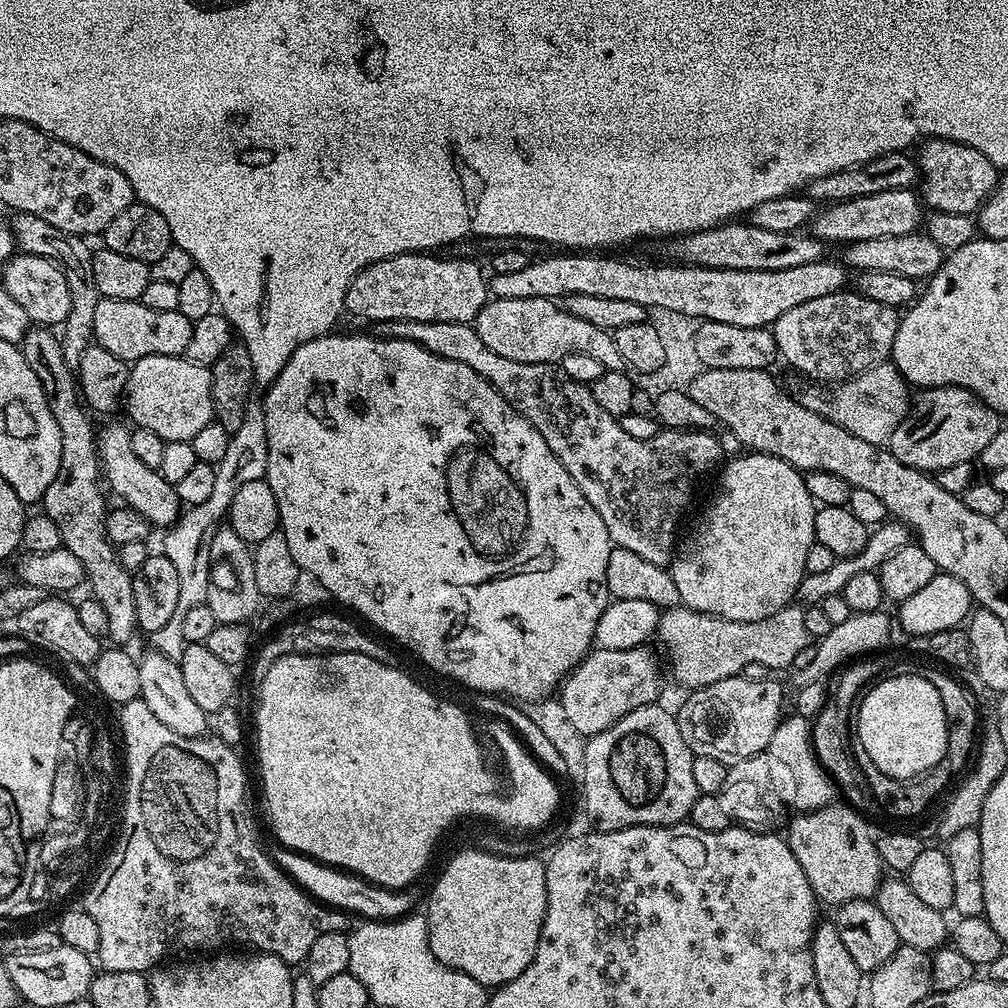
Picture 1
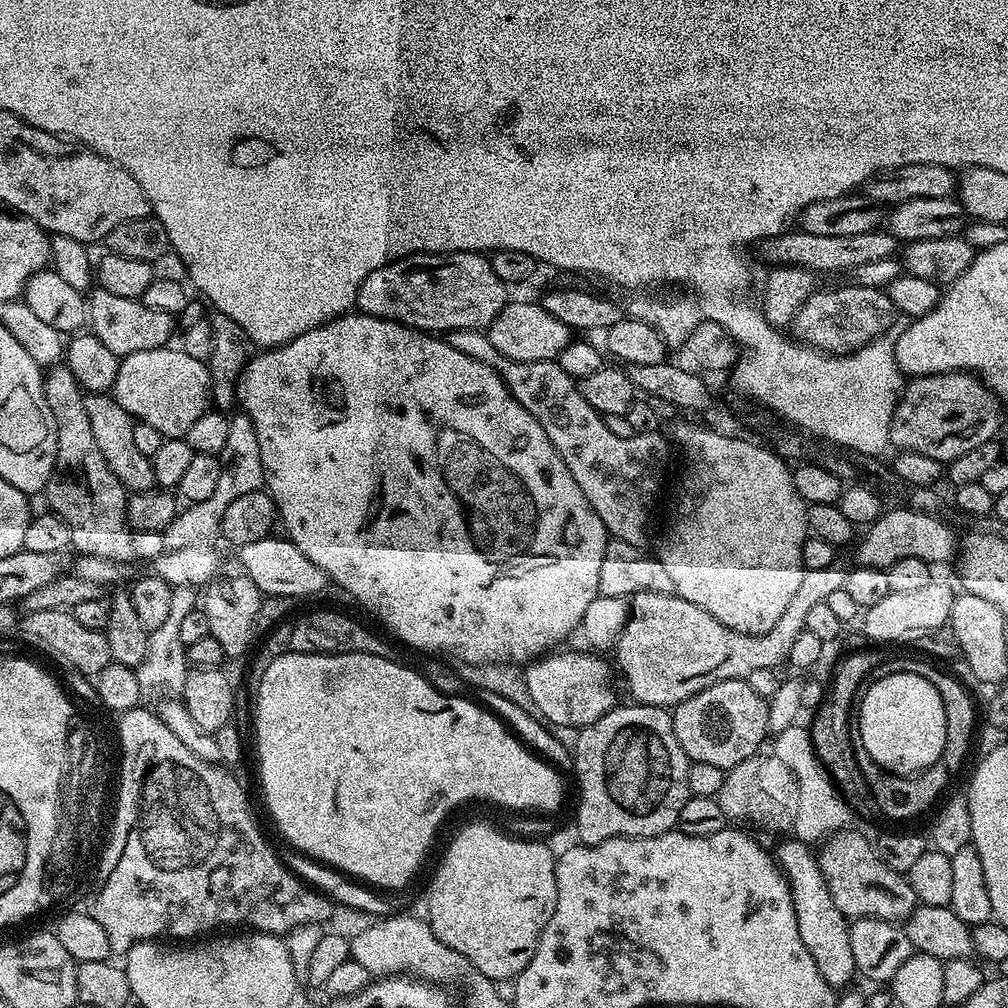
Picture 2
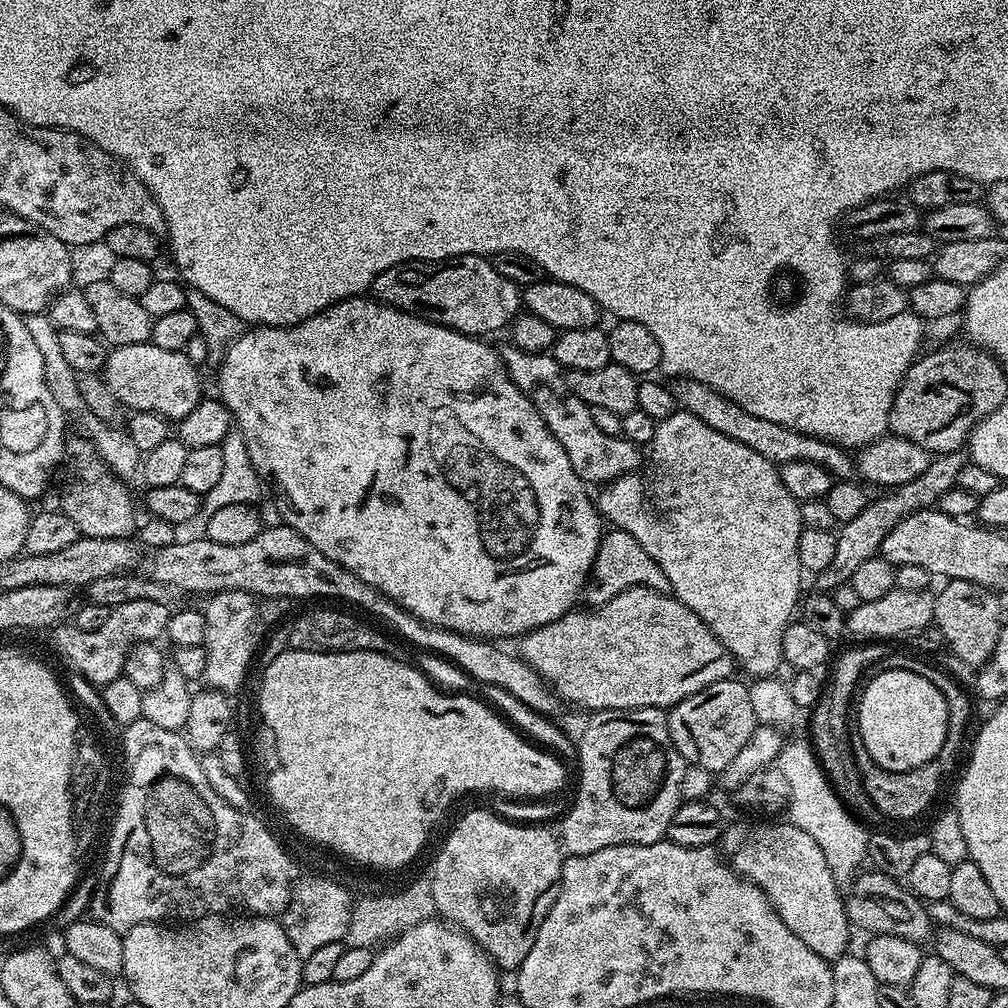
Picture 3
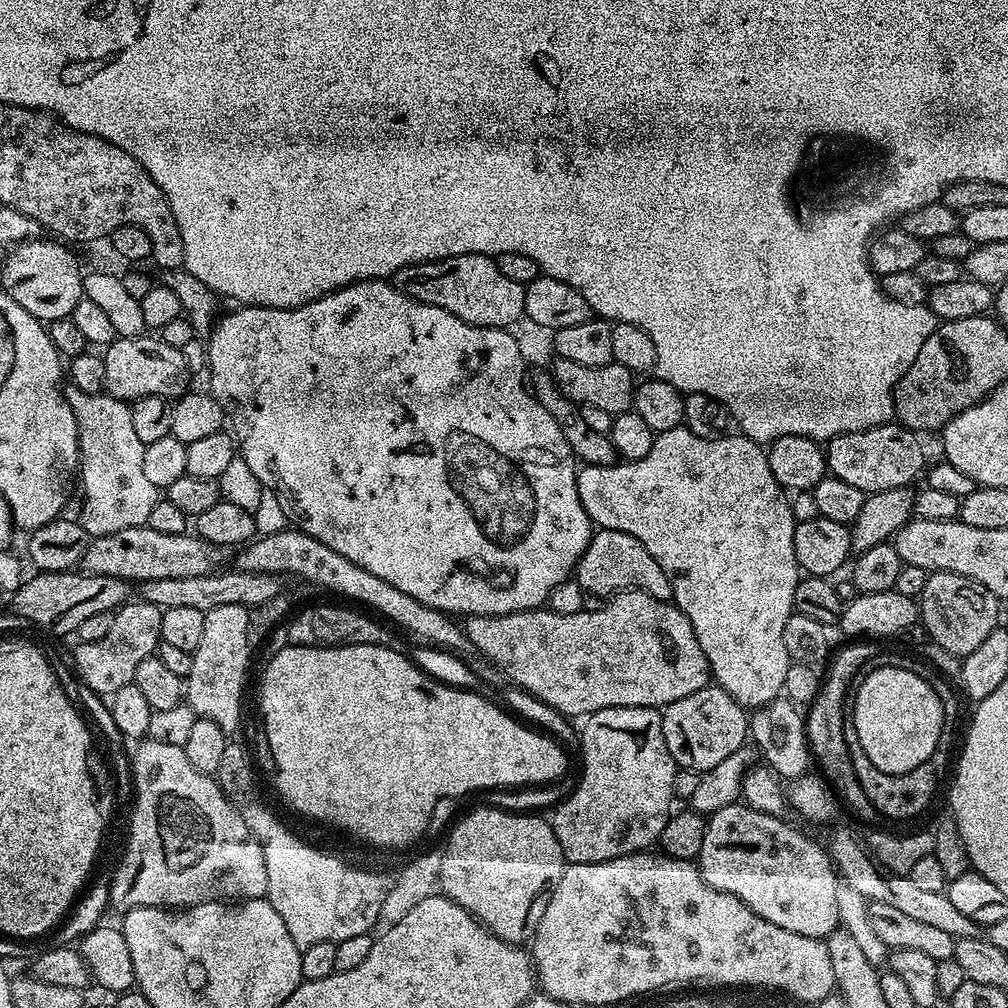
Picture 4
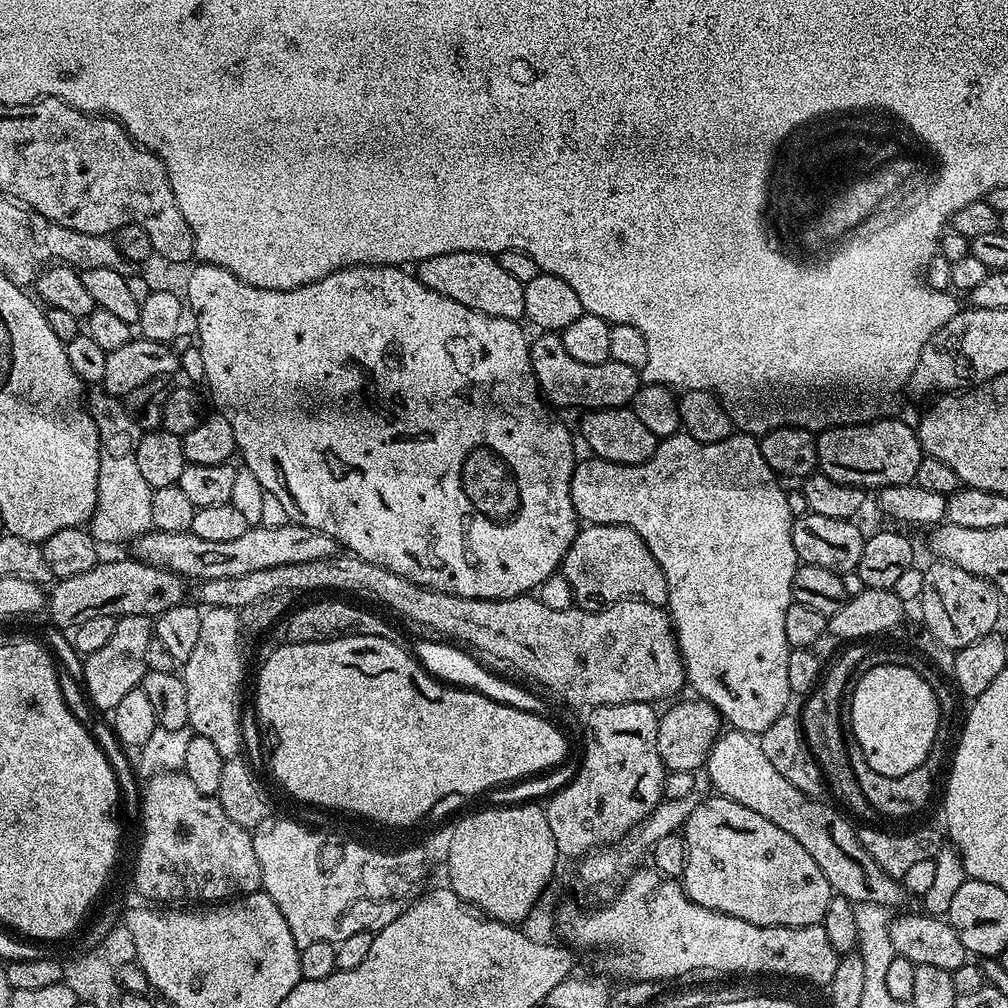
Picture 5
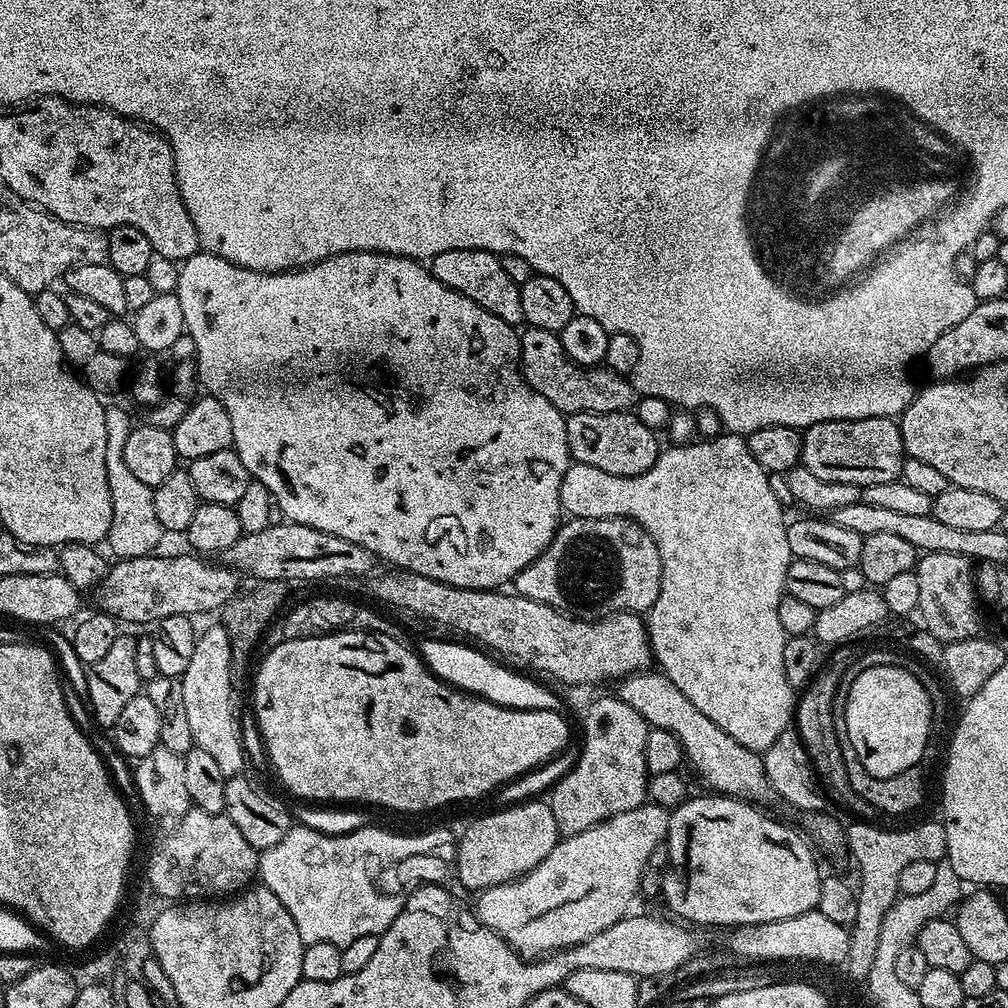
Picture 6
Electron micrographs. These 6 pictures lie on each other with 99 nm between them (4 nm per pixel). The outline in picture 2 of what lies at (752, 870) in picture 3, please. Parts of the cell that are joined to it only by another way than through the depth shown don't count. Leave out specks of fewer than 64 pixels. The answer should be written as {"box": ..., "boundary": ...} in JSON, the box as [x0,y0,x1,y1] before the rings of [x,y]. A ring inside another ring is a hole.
{"box":[774,838,858,990],"boundary":[[[789,838],[780,849],[775,849],[774,859],[788,877],[792,899],[796,901],[798,934],[802,934],[802,942],[806,942],[806,950],[810,950],[818,966],[818,974],[826,978],[830,987],[844,990],[858,976],[854,949],[850,946],[850,920],[842,914],[842,910],[838,910],[838,906],[834,906],[834,898],[830,896],[824,881],[817,853],[808,848],[811,847],[805,841]]]}

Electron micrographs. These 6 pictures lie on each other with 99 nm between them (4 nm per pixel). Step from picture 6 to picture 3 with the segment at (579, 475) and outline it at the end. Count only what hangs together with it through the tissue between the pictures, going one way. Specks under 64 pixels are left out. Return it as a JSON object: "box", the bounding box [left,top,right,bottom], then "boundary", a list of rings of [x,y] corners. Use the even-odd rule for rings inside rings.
{"box":[598,410,802,677],"boundary":[[[675,410],[661,419],[654,430],[650,451],[652,453],[649,456],[647,453],[646,463],[642,470],[629,472],[627,476],[620,476],[611,484],[605,484],[599,489],[598,511],[601,517],[607,523],[609,520],[612,523],[609,525],[613,529],[638,538],[642,550],[646,550],[646,554],[650,554],[650,558],[654,558],[654,562],[658,562],[658,566],[662,566],[662,574],[666,574],[666,578],[670,578],[671,595],[682,601],[690,610],[694,610],[694,614],[698,614],[698,618],[702,618],[702,622],[706,622],[706,626],[719,638],[722,646],[726,646],[733,661],[739,667],[741,664],[749,672],[749,677],[775,677],[777,675],[776,667],[781,667],[784,659],[782,634],[786,630],[786,626],[793,623],[792,611],[795,608],[797,611],[802,600],[802,591],[800,592],[802,569],[798,558],[798,538],[802,527],[800,504],[790,494],[790,490],[786,490],[786,486],[782,486],[782,478],[777,465],[762,458],[762,454],[754,454],[754,450],[750,450],[750,446],[742,446],[742,442],[734,442],[734,438],[726,438],[726,434],[718,434],[713,428],[706,426],[706,422],[702,422],[689,412]]]}

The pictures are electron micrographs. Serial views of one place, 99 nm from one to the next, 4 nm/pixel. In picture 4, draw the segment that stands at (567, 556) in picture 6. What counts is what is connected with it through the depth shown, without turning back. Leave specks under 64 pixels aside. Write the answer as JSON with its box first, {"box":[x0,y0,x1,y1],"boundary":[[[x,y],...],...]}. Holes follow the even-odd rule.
{"box":[574,528,672,600],"boundary":[[[601,528],[593,531],[592,540],[586,546],[582,558],[576,564],[574,580],[577,580],[592,596],[611,598],[618,592],[635,590],[645,592],[659,600],[672,600],[670,578],[666,578],[666,570],[654,562],[654,554],[625,532]]]}

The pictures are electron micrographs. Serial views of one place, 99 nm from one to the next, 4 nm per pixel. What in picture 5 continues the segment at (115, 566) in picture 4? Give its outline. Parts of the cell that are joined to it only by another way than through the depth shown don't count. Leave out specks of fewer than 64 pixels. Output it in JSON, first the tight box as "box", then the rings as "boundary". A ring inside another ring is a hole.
{"box":[131,522,338,582],"boundary":[[[283,522],[277,528],[250,526],[246,534],[231,542],[210,542],[198,538],[193,532],[158,532],[149,530],[131,541],[131,555],[143,564],[170,570],[188,582],[210,578],[239,578],[253,570],[270,570],[270,566],[290,566],[296,562],[318,562],[337,555],[338,545],[334,538],[316,532],[301,524]]]}

